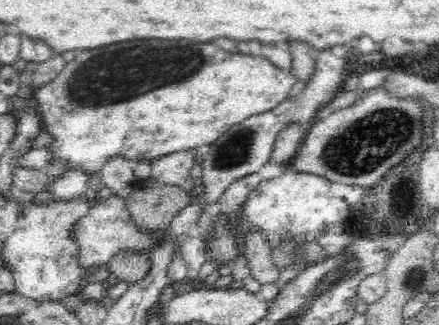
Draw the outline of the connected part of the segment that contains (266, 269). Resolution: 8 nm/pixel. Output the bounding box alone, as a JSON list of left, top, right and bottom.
[244,230,280,284]

